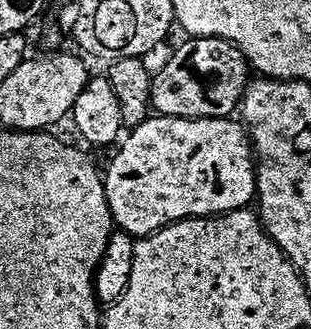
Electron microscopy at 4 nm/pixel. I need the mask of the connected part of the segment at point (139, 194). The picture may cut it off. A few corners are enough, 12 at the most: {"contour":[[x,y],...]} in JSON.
{"contour":[[149,115],[103,173],[133,239],[246,208],[257,170],[232,116]]}

